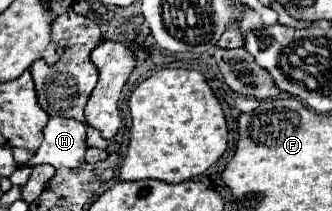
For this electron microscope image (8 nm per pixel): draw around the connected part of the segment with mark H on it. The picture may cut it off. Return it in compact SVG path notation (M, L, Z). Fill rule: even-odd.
M50 117L44 127L44 143L32 157L32 167L48 163L56 169L78 167L86 153L86 125L74 119Z

